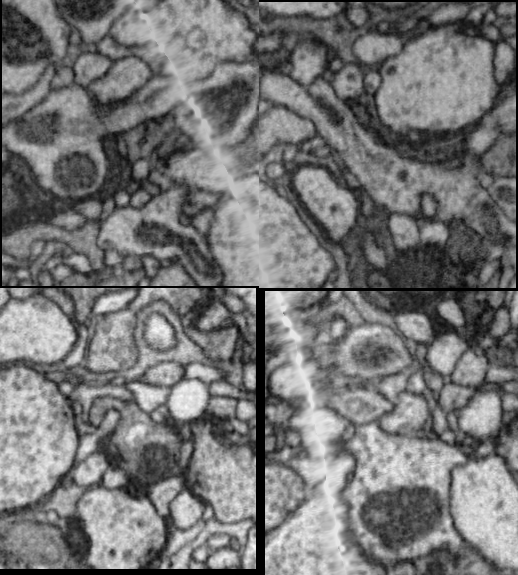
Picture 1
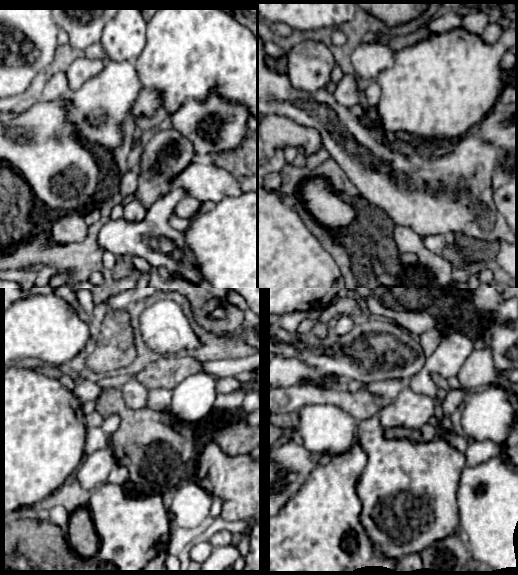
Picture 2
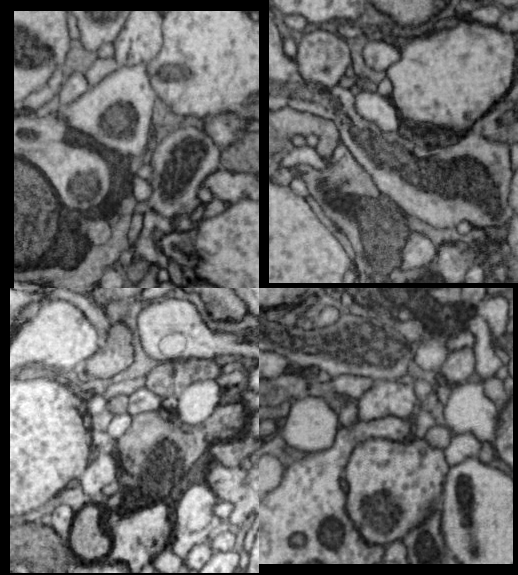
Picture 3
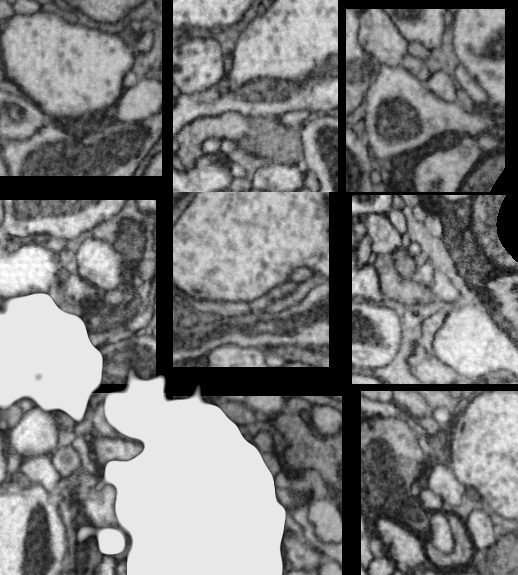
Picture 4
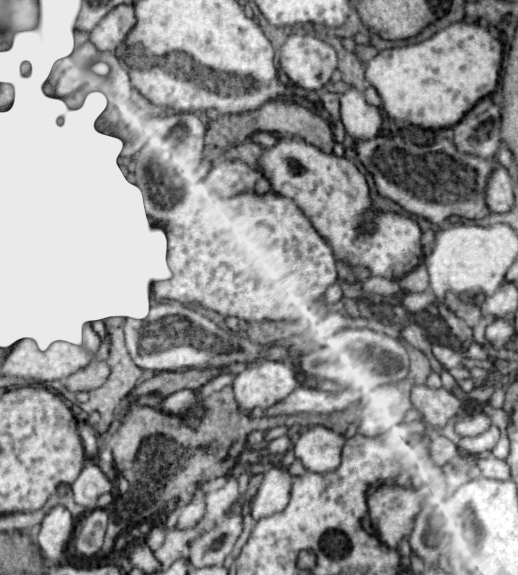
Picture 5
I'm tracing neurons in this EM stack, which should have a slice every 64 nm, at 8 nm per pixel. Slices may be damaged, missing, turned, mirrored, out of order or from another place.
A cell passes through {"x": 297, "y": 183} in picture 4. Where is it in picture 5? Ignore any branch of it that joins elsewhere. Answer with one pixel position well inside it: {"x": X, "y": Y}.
{"x": 234, "y": 178}

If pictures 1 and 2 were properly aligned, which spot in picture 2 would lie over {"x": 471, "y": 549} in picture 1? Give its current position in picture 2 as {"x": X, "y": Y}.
{"x": 478, "y": 547}

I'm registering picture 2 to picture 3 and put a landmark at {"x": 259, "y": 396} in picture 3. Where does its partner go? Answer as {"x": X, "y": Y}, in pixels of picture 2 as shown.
{"x": 275, "y": 404}

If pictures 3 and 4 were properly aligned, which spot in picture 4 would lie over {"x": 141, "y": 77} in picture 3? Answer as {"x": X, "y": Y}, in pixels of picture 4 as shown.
{"x": 377, "y": 75}

